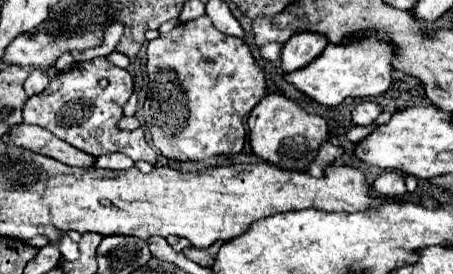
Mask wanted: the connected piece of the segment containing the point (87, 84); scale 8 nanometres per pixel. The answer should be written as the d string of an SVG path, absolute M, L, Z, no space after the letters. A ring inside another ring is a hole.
M96 57L86 63L76 63L68 73L56 75L50 85L30 97L24 105L24 121L40 125L52 131L58 139L70 143L76 149L84 149L84 153L102 157L106 153L124 153L132 161L148 161L156 165L158 155L148 141L146 129L122 131L118 129L118 119L122 117L124 103L134 93L134 81L128 71L108 63L104 57ZM100 81L106 81L102 87Z

